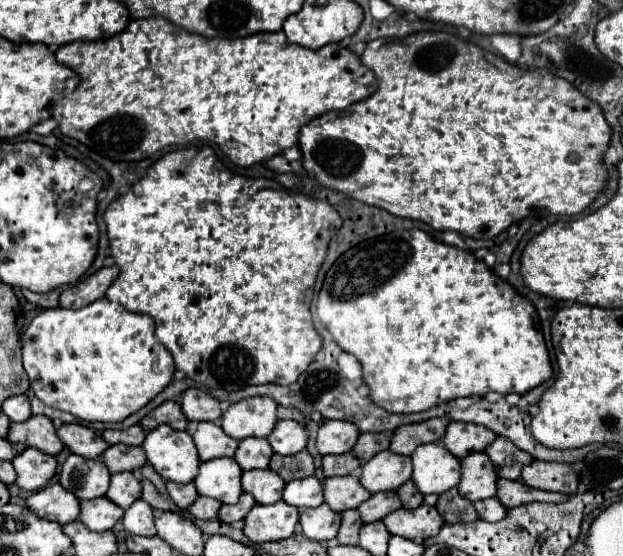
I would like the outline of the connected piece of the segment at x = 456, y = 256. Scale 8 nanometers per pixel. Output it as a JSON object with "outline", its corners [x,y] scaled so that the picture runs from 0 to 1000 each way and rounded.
{"outline":[[[640,412],[640,415],[602,426],[602,430],[583,433],[573,444],[563,444],[560,451],[554,451],[531,477],[531,484],[522,495],[518,516],[509,534],[509,567],[512,567],[512,577],[531,599],[531,606],[538,610],[538,617],[554,635],[563,635],[573,642],[573,649],[579,653],[579,664],[583,664],[583,685],[596,703],[592,714],[612,736],[618,736],[624,743],[673,743],[673,739],[685,739],[705,725],[721,725],[724,718],[734,718],[734,714],[762,714],[762,710],[775,714],[785,703],[795,703],[804,710],[814,710],[814,707],[839,710],[849,700],[862,696],[865,689],[878,685],[888,671],[881,635],[875,624],[875,610],[862,585],[859,552],[843,534],[836,534],[814,505],[798,498],[772,466],[762,466],[753,451],[740,451],[734,444],[701,437],[698,430],[692,430],[692,423],[685,423],[676,412]]]}

